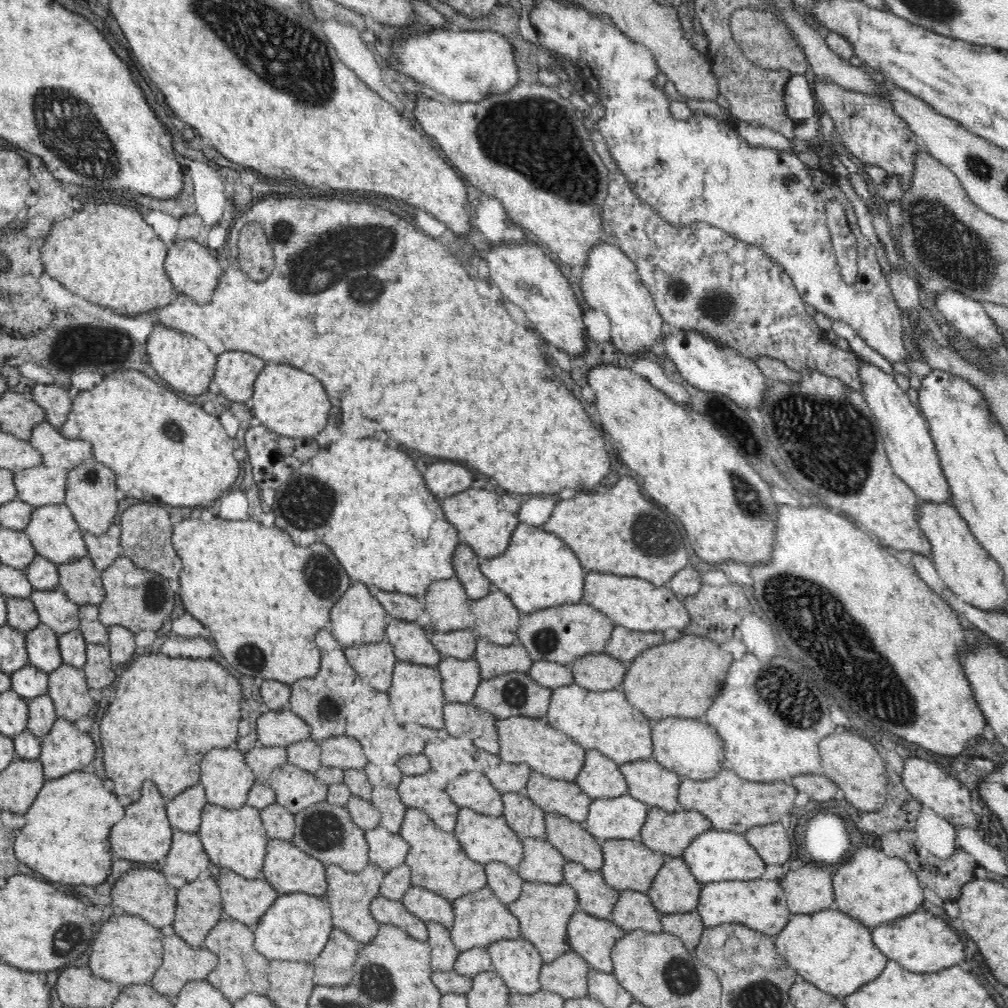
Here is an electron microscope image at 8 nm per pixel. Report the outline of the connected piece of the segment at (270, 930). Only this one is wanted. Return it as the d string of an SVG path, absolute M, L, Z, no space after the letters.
M302 892L279 895L253 928L254 947L269 960L313 963L326 947L333 929L328 899Z

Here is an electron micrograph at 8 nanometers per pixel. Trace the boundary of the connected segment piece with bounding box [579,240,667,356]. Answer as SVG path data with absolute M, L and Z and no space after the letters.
M602 240L591 246L588 256L586 266L579 270L580 288L585 301L594 310L604 311L608 315L613 346L618 351L638 356L638 352L650 350L654 344L663 342L667 327L628 255L620 247Z

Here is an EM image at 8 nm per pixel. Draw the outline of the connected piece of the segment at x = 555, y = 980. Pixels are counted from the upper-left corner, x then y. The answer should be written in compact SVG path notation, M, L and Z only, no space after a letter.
M570 950L553 962L544 964L540 986L545 991L563 996L566 1001L589 996L589 970L586 959Z

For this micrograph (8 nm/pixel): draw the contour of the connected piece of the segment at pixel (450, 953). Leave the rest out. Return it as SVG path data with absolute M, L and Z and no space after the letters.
M425 922L431 947L431 971L452 971L461 954L451 940L449 929L438 922Z

